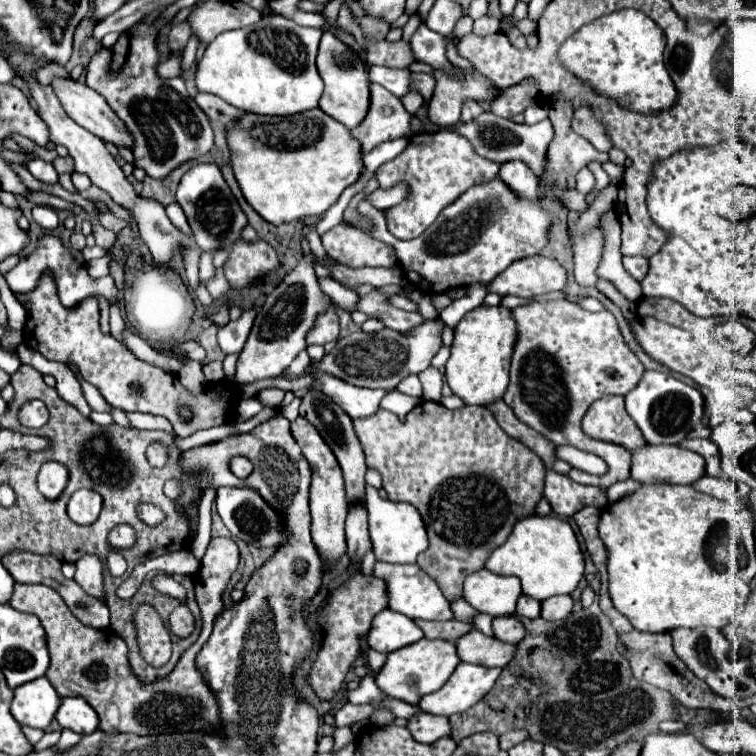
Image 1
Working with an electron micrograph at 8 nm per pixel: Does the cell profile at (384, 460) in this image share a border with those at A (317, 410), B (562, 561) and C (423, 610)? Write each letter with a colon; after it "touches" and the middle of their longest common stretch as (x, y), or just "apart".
A: touches (359, 443)
B: touches (507, 537)
C: touches (433, 581)

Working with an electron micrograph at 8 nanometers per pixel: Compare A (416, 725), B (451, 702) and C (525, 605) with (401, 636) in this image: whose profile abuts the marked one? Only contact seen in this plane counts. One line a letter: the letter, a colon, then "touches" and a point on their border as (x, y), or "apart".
A: apart
B: apart
C: apart

